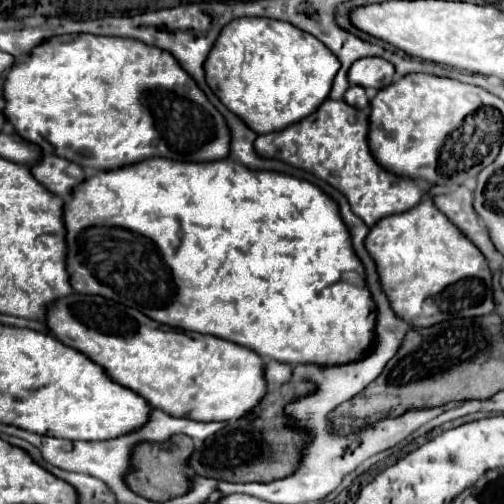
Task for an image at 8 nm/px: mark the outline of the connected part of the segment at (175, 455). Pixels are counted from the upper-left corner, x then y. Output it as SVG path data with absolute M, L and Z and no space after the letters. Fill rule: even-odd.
M175 435L163 443L149 443L149 441L137 443L133 447L133 455L131 455L133 467L125 477L129 489L151 501L167 501L171 497L179 497L183 493L187 493L189 479L183 473L183 469L187 467L187 459L191 455L191 445L193 445L193 441L187 435Z

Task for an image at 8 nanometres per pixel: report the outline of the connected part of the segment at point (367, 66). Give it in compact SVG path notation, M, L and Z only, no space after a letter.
M363 57L351 65L347 79L353 85L383 89L395 81L395 67L379 57Z

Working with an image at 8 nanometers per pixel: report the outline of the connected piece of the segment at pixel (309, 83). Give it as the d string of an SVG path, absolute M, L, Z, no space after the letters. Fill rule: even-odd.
M241 17L225 25L207 55L207 85L219 101L257 135L283 131L311 115L327 97L339 59L315 37L287 25L259 17Z

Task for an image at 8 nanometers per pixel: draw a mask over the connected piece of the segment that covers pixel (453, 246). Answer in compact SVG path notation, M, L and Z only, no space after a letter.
M431 199L421 201L407 213L377 221L365 237L365 249L375 261L381 291L387 295L393 313L413 329L431 327L457 317L483 317L493 311L491 271L483 253L471 241L467 241L467 237L463 237L463 233L459 233L459 229L439 209L435 209Z

